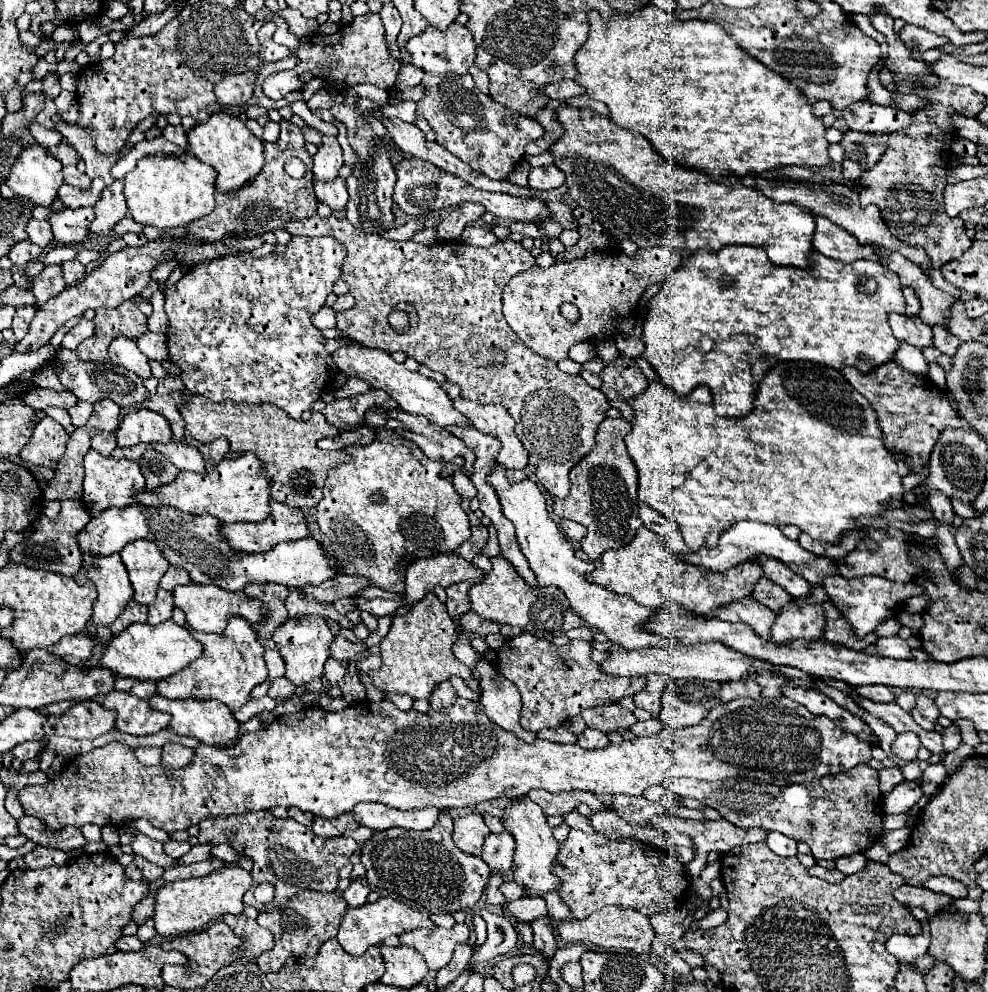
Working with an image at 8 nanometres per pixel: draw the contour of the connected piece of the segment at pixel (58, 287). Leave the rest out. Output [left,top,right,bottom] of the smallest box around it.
[32,265,66,307]

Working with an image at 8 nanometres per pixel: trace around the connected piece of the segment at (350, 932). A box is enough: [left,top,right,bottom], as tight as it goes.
[336,897,434,955]

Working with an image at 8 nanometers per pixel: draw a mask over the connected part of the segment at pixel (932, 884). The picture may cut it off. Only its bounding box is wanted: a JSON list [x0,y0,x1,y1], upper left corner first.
[922,875,968,899]

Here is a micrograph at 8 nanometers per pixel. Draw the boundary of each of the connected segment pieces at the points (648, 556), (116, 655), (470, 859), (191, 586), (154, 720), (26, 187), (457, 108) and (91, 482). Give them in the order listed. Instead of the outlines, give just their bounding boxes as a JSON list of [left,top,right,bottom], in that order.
[[586,527,762,615],[98,619,202,681],[360,809,490,913],[172,583,266,633],[102,691,170,735],[6,145,62,205],[406,21,542,179],[82,449,146,517]]

